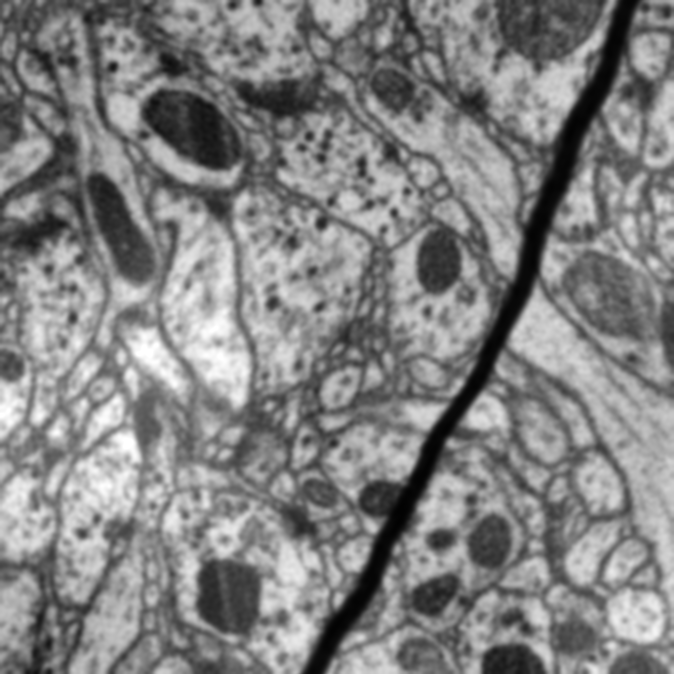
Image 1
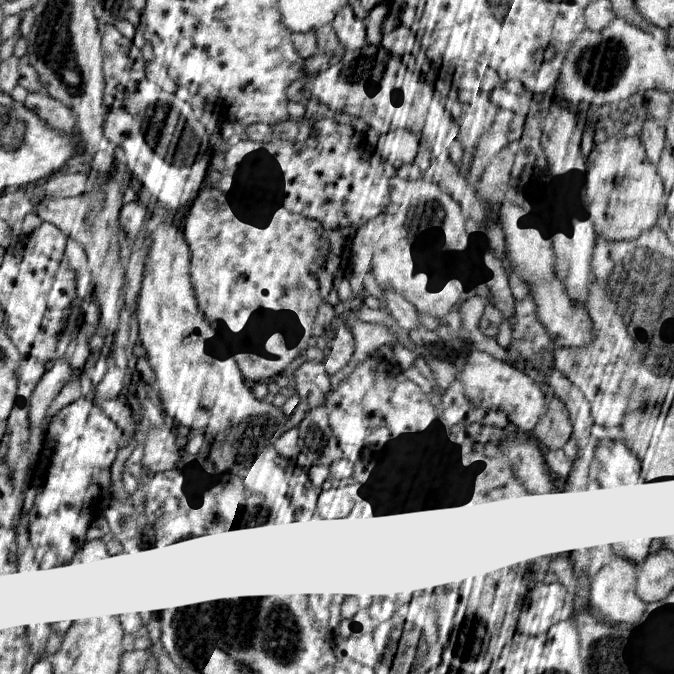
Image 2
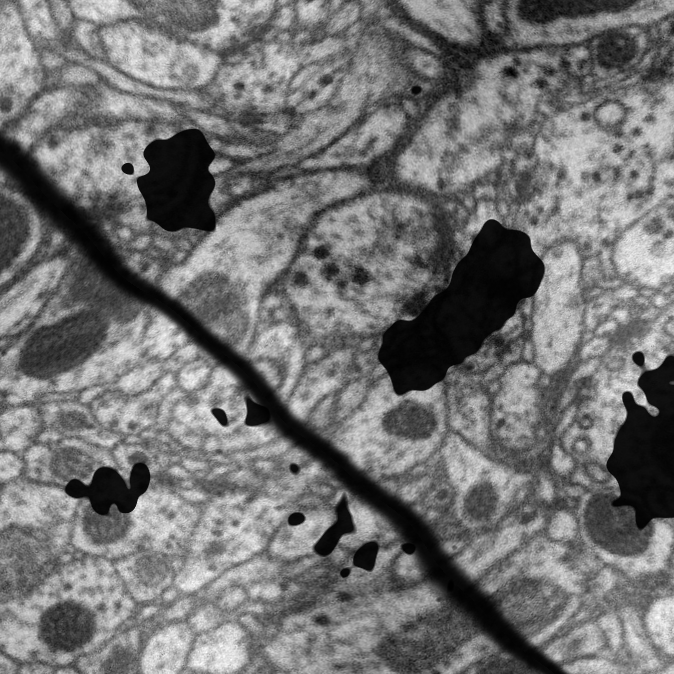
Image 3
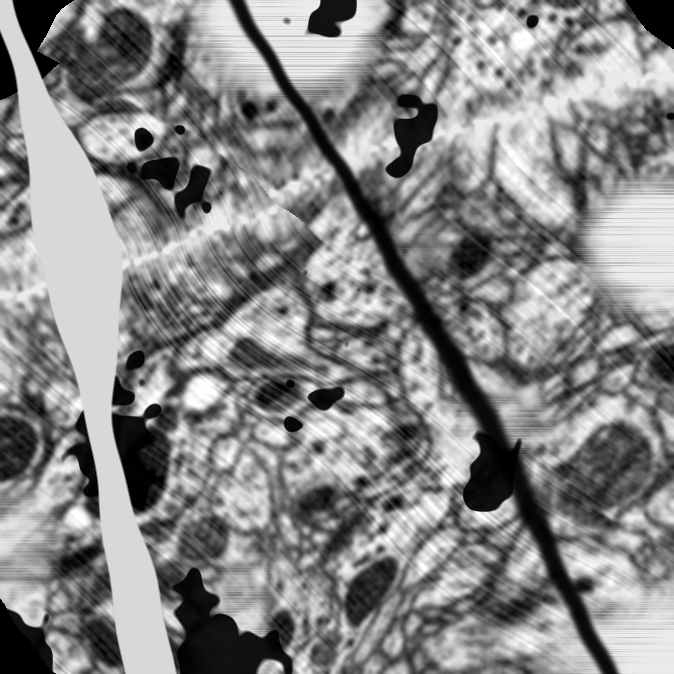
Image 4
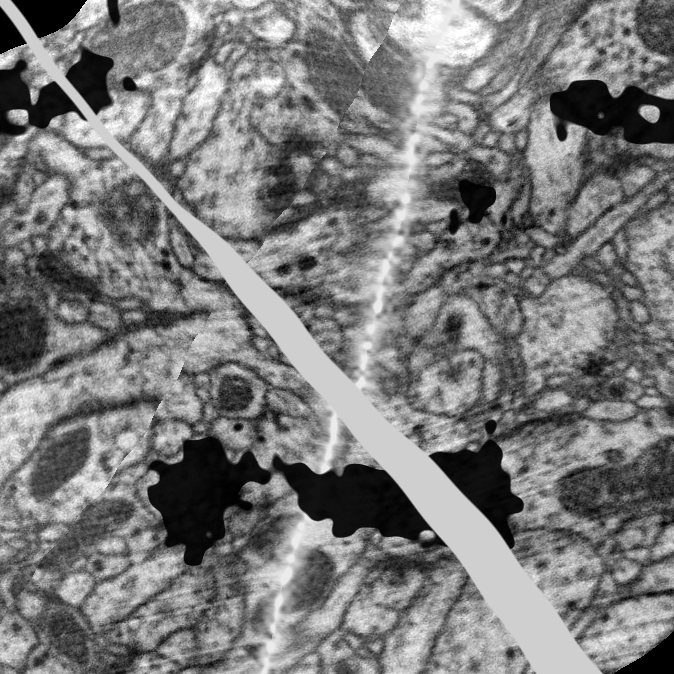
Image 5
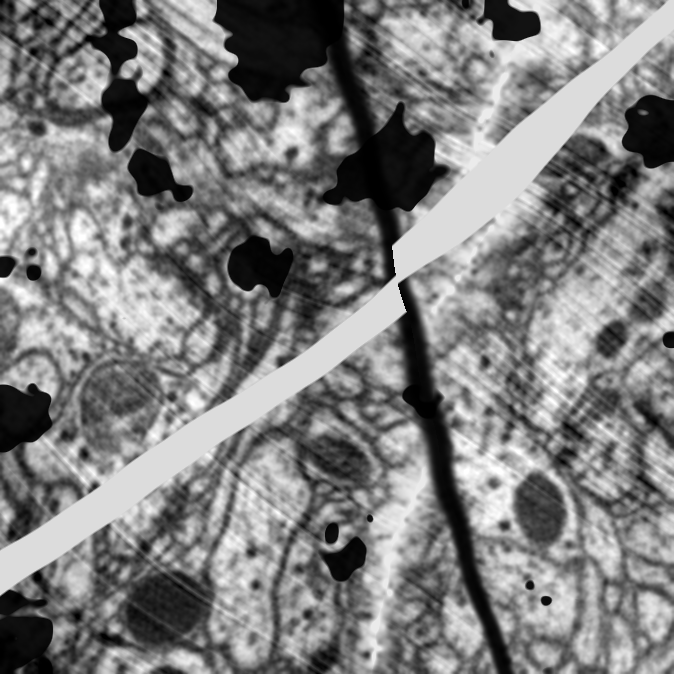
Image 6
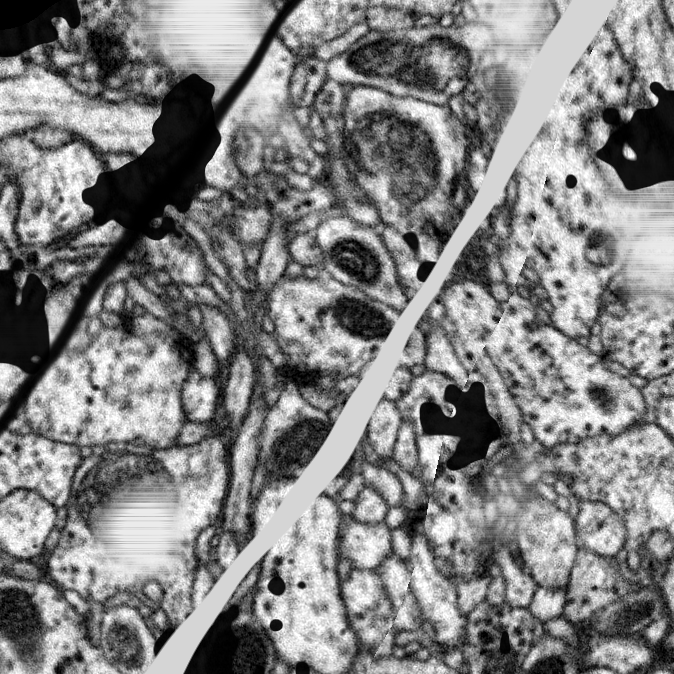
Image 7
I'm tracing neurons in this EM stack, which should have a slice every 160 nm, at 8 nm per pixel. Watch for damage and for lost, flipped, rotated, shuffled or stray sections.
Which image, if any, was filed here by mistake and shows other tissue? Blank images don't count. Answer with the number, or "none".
none

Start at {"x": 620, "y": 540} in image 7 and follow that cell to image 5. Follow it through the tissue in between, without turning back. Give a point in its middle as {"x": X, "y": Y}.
{"x": 180, "y": 647}

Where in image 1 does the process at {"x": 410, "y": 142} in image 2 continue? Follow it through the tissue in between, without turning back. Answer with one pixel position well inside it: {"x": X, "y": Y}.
{"x": 425, "y": 173}

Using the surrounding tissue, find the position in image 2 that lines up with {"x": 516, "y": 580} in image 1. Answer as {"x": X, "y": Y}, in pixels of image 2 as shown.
{"x": 547, "y": 606}

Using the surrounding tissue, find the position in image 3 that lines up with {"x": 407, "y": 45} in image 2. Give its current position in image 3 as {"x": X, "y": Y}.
{"x": 599, "y": 348}

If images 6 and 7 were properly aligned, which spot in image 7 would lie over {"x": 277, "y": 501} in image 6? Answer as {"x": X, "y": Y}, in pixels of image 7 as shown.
{"x": 302, "y": 531}

